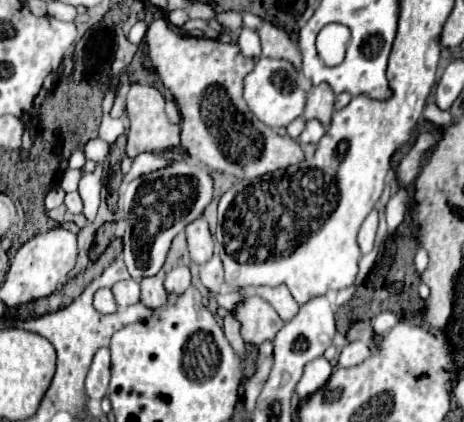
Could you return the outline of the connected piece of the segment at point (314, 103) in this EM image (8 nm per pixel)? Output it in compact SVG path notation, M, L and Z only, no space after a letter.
M318 84L312 86L308 92L308 102L306 102L306 110L304 110L304 118L306 120L320 120L326 128L330 124L332 112L334 112L334 92L328 84Z

